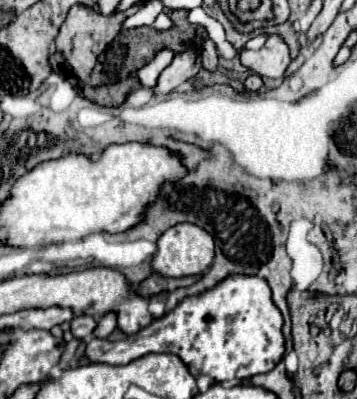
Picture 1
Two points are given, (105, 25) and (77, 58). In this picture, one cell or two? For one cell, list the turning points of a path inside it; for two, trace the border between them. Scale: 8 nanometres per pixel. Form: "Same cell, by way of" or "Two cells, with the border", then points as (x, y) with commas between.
Same cell, by way of (80, 35)

